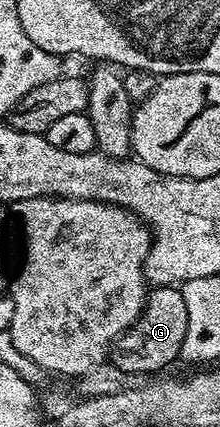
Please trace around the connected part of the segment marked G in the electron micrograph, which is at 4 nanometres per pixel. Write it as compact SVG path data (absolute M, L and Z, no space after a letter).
M153 286L146 293L145 306L133 327L127 332L123 332L120 338L114 342L111 361L115 364L115 368L123 368L123 372L148 376L148 374L155 373L156 370L167 369L173 361L176 363L180 359L183 336L187 336L187 303L183 301L180 289L177 286Z

